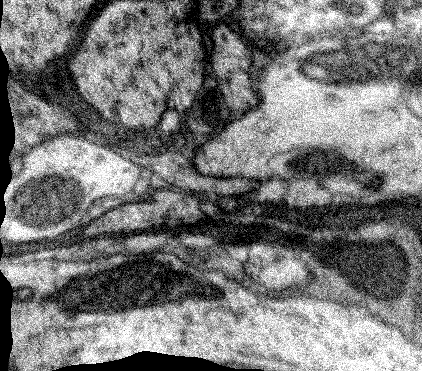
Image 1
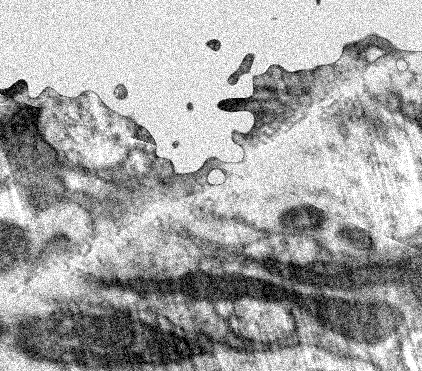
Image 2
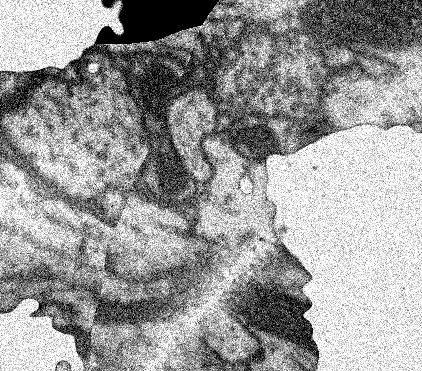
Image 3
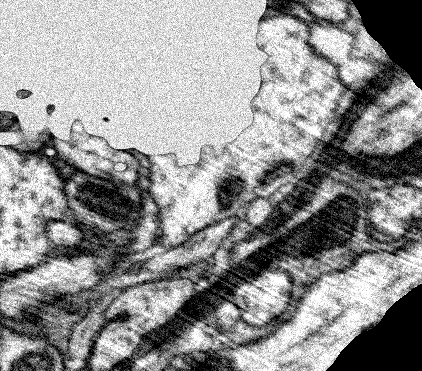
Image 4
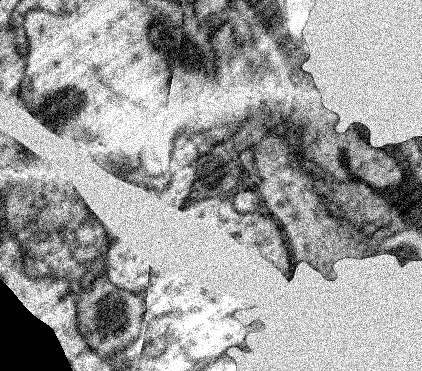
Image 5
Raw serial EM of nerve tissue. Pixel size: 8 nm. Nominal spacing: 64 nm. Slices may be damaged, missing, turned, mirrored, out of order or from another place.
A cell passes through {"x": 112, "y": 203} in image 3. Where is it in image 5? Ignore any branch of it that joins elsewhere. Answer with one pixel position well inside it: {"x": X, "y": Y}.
{"x": 245, "y": 200}

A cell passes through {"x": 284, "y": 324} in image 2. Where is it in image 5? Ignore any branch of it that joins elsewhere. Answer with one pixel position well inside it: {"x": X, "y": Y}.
{"x": 303, "y": 8}

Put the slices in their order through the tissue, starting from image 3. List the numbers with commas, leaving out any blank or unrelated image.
3, 5, 4, 2, 1

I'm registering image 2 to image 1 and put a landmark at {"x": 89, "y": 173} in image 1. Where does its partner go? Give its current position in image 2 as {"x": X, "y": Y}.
{"x": 43, "y": 219}

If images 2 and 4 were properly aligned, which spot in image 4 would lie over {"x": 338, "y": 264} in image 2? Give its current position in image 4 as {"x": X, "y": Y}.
{"x": 285, "y": 196}

